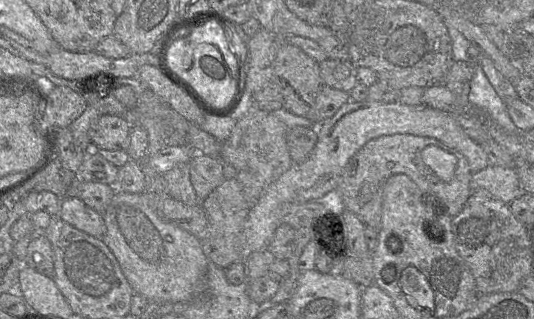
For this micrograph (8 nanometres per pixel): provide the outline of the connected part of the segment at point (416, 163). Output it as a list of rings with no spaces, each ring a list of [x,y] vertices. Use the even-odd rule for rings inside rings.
[[[410,134],[381,136],[365,143],[348,161],[337,187],[345,209],[354,213],[366,226],[380,229],[382,221],[382,197],[387,180],[396,174],[407,175],[426,195],[435,198],[443,210],[454,217],[461,212],[470,194],[471,173],[467,159],[456,149],[432,138]],[[429,145],[434,145],[455,155],[457,166],[450,182],[441,181],[433,171],[424,164],[421,153]]]

